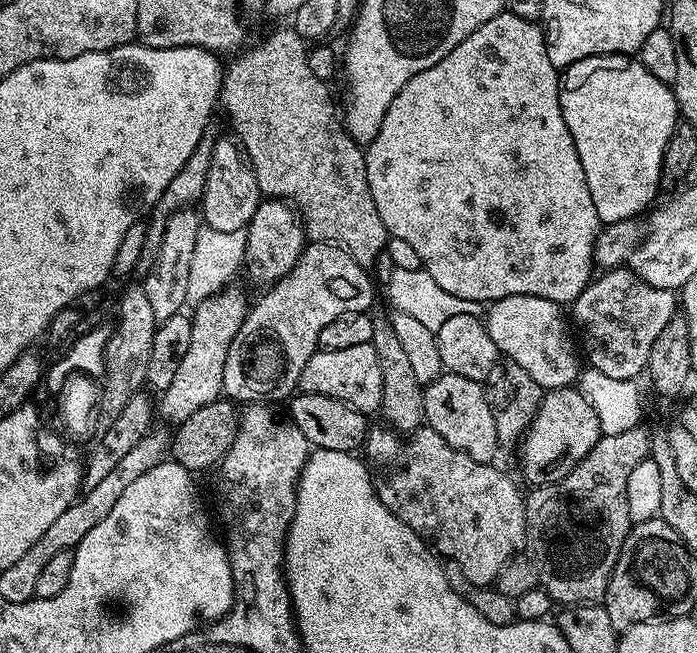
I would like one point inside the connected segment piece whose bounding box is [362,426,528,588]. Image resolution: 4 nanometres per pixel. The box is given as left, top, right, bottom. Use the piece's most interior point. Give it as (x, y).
(474, 513)

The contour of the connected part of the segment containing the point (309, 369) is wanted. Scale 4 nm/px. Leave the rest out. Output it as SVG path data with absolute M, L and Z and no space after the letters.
M372 344L345 346L342 350L320 348L310 358L310 362L302 366L298 388L300 392L338 398L338 402L346 402L350 407L365 414L379 413L384 402L382 366Z

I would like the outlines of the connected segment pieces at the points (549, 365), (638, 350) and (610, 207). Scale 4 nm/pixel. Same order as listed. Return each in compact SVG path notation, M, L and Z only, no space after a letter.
M511 295L493 301L484 314L487 333L501 355L526 370L530 378L545 391L571 387L582 371L582 360L567 313L564 312L563 305L546 298Z
M621 266L607 269L590 280L582 294L573 301L570 312L585 359L588 358L589 367L609 375L610 378L636 380L639 372L641 375L648 367L650 350L654 350L654 341L658 339L658 334L662 334L662 330L666 330L672 317L677 315L678 296L675 291L659 289L658 286L643 281L630 267Z
M631 55L591 56L563 69L560 105L570 138L574 138L578 158L582 158L586 186L590 186L590 198L594 198L594 210L598 210L601 225L636 220L639 212L655 198L656 191L661 191L662 158L681 119L671 87L654 78L654 74Z

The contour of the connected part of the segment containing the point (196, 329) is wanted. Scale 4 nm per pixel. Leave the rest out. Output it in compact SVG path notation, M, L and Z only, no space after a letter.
M229 286L206 298L201 304L195 305L191 313L190 347L174 373L174 382L170 382L165 392L159 393L158 396L159 415L161 412L162 415L169 416L172 422L190 418L194 410L221 399L224 391L222 374L226 370L228 347L230 342L234 342L234 334L238 334L250 307L250 300L244 297L242 289L236 287Z

